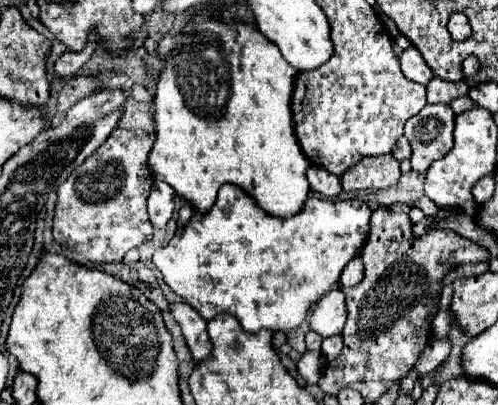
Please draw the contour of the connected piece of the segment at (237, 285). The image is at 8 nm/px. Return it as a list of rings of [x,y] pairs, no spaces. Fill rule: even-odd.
[[[222,185],[218,199],[206,213],[196,213],[186,225],[182,225],[170,243],[158,249],[152,257],[166,285],[192,305],[206,321],[220,313],[234,315],[244,331],[258,333],[260,329],[270,331],[292,331],[308,315],[310,307],[326,295],[334,285],[340,283],[342,269],[362,253],[366,237],[370,235],[372,209],[362,199],[332,201],[308,195],[302,211],[288,219],[268,215],[260,205],[236,185]]]

